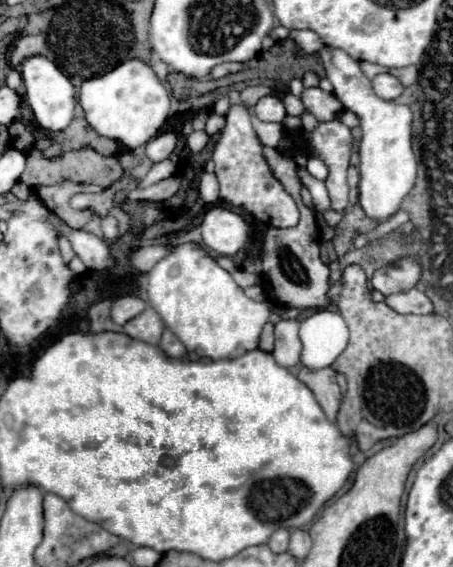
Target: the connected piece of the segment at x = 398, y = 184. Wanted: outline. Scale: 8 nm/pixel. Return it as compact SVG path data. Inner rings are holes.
M323 47L319 51L327 79L333 83L335 97L345 109L353 111L361 119L361 147L359 147L359 203L373 219L389 219L397 213L403 197L413 189L417 175L417 161L411 151L411 109L393 101L383 101L373 93L371 81L359 69L359 63L343 53L343 49Z

